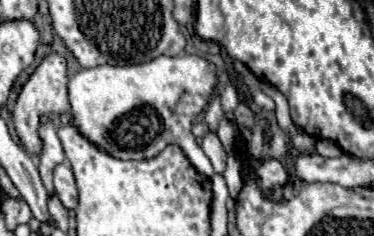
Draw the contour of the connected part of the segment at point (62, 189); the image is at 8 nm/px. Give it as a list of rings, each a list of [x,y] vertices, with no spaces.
[[[59,164],[53,174],[53,184],[59,200],[63,202],[65,208],[77,208],[77,188],[75,188],[75,178],[73,172],[67,164]]]

